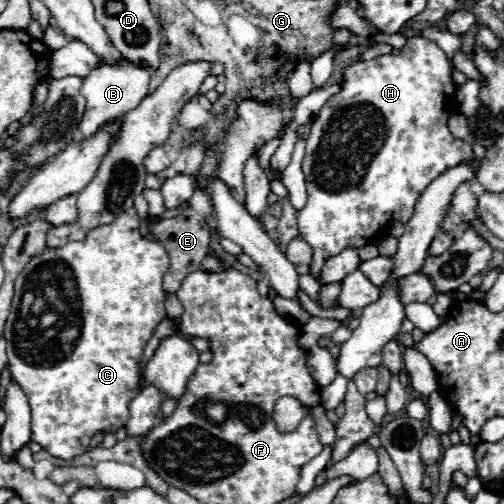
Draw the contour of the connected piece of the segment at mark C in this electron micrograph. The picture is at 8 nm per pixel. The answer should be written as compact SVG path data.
M128 208L112 224L86 232L82 242L46 248L24 266L14 282L12 308L4 326L10 378L28 398L32 410L32 442L38 442L56 458L72 460L88 450L96 432L116 432L128 422L128 404L140 392L140 360L144 366L144 360L152 356L152 348L164 336L176 334L172 324L164 320L166 292L162 288L162 276L170 266L170 258L160 242L144 238L138 228L140 220L136 210Z

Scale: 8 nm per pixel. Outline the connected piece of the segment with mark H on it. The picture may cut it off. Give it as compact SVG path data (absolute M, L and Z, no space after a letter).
M412 36L404 50L350 64L344 68L338 84L340 92L332 94L312 120L302 162L308 202L298 214L298 230L314 250L312 276L320 272L327 258L342 252L346 246L366 246L374 238L374 230L384 230L390 220L406 224L414 214L420 194L434 178L462 162L474 162L472 144L454 138L448 130L448 118L458 108L458 86L452 80L450 58L436 42Z

